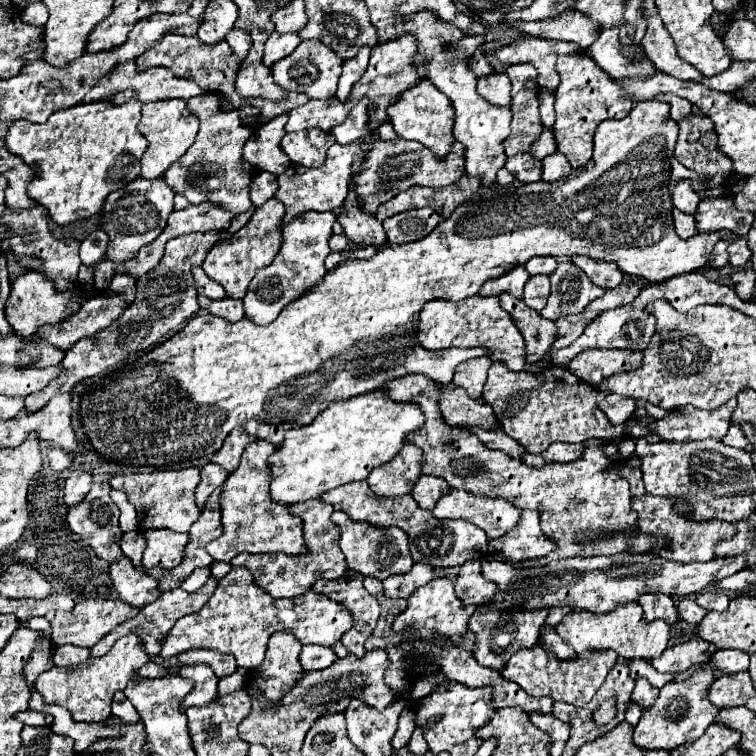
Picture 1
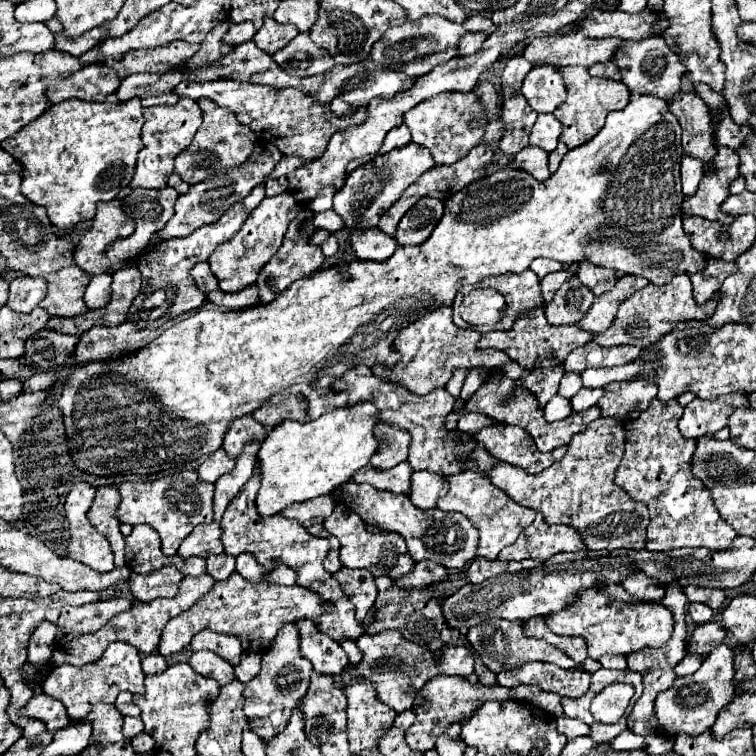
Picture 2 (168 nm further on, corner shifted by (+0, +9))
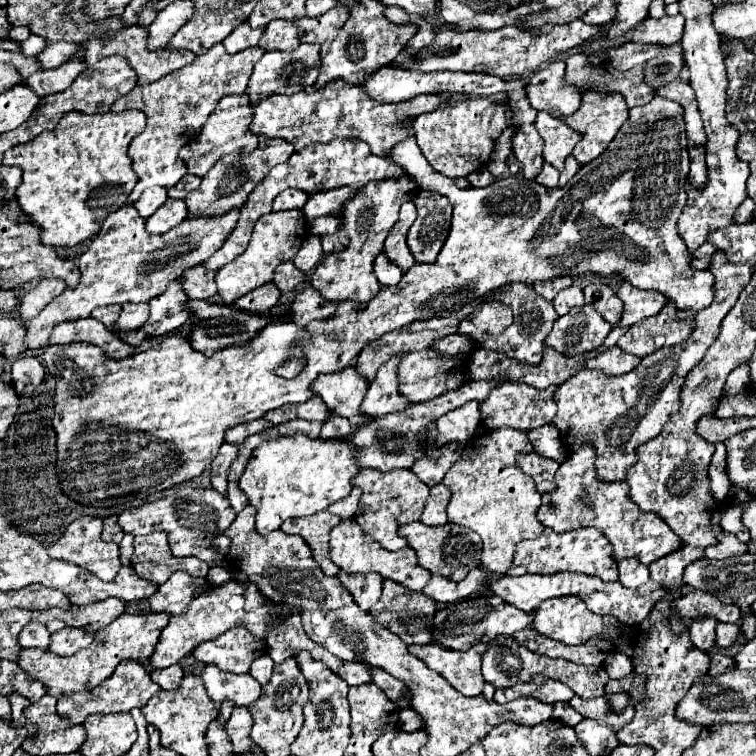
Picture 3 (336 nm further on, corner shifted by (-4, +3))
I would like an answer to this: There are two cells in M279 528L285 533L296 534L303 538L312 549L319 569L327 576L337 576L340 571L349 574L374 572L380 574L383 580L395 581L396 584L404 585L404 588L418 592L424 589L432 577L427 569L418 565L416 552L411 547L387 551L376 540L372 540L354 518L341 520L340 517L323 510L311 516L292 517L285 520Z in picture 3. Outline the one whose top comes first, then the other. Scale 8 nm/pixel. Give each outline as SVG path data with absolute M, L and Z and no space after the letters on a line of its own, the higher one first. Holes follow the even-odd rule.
M327 510L306 517L292 517L285 520L279 528L285 533L299 535L307 542L319 569L327 576L337 576L340 567L330 560L330 530L340 523L341 518Z
M354 518L340 520L340 523L330 530L329 544L330 560L345 573L368 574L374 572L380 574L383 580L395 581L396 584L404 585L404 588L418 592L424 589L424 586L428 584L430 577L432 577L427 569L418 565L416 552L411 547L387 551L376 540L372 540L372 537L361 529Z

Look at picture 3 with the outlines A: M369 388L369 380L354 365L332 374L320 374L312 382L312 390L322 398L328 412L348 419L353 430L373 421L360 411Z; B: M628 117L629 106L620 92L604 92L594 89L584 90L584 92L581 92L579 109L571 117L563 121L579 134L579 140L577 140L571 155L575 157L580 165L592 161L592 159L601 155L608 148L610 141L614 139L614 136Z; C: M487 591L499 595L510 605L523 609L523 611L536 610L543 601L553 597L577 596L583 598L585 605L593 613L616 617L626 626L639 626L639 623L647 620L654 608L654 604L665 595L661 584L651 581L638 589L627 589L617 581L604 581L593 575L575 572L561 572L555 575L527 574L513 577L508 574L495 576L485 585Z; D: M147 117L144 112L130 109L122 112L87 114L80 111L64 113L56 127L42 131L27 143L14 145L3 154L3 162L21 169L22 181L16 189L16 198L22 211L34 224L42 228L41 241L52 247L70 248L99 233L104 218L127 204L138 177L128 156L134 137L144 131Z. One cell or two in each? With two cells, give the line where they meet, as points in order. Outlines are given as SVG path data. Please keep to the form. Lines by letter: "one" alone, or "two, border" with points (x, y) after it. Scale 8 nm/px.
A: one
B: one
C: one
D: one

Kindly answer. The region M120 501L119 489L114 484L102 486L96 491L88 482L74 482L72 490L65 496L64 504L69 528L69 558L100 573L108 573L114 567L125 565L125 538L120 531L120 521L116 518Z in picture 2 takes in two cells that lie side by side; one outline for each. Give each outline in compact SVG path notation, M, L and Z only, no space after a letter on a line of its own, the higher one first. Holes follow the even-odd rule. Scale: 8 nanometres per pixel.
M74 482L72 490L65 496L65 515L69 528L69 542L67 543L67 555L79 563L84 563L89 568L100 573L108 573L115 567L115 558L109 541L104 538L90 523L88 512L95 499L96 490L87 482Z
M114 484L102 486L97 489L92 507L88 512L92 526L110 543L115 558L115 567L125 565L125 538L120 531L120 521L116 518L120 501L119 489Z

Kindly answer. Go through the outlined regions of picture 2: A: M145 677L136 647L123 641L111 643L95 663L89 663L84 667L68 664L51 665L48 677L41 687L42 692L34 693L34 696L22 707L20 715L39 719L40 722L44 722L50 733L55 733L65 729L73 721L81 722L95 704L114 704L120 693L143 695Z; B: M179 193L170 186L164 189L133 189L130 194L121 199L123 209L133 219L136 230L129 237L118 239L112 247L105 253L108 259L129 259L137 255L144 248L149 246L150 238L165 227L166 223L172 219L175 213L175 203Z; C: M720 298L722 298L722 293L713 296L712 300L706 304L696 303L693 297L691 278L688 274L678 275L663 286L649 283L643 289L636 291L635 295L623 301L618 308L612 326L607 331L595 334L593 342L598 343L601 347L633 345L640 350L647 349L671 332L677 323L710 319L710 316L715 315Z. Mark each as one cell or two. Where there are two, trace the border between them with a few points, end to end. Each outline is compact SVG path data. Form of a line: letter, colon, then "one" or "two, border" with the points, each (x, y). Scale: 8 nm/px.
A: two, border (42, 692), (56, 698), (63, 705), (72, 722)
B: one
C: one

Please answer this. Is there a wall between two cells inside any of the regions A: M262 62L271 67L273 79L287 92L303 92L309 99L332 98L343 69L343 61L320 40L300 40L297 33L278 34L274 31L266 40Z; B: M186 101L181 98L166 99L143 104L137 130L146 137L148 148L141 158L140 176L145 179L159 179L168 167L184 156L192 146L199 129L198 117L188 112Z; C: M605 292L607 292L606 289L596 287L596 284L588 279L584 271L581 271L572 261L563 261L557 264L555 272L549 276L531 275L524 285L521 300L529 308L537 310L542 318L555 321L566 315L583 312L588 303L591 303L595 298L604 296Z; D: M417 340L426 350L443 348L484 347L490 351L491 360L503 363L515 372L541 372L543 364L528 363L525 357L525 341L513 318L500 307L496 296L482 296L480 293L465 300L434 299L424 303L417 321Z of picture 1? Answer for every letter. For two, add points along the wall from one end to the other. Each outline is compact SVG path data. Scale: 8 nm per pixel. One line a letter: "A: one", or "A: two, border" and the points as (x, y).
A: two, border (301, 41), (287, 55), (278, 59), (270, 66)
B: one
C: two, border (549, 276), (549, 293), (539, 313)
D: one

